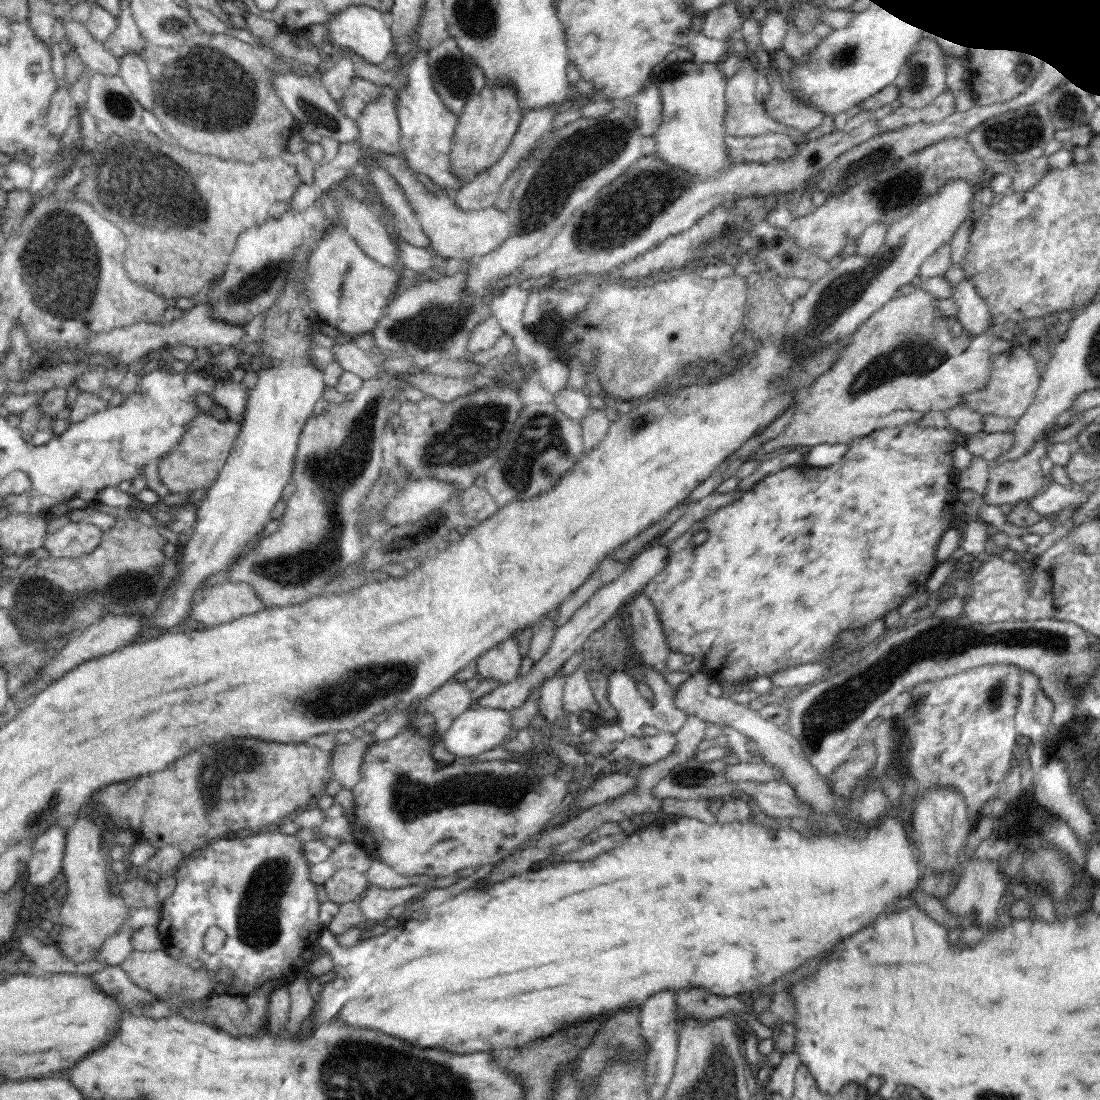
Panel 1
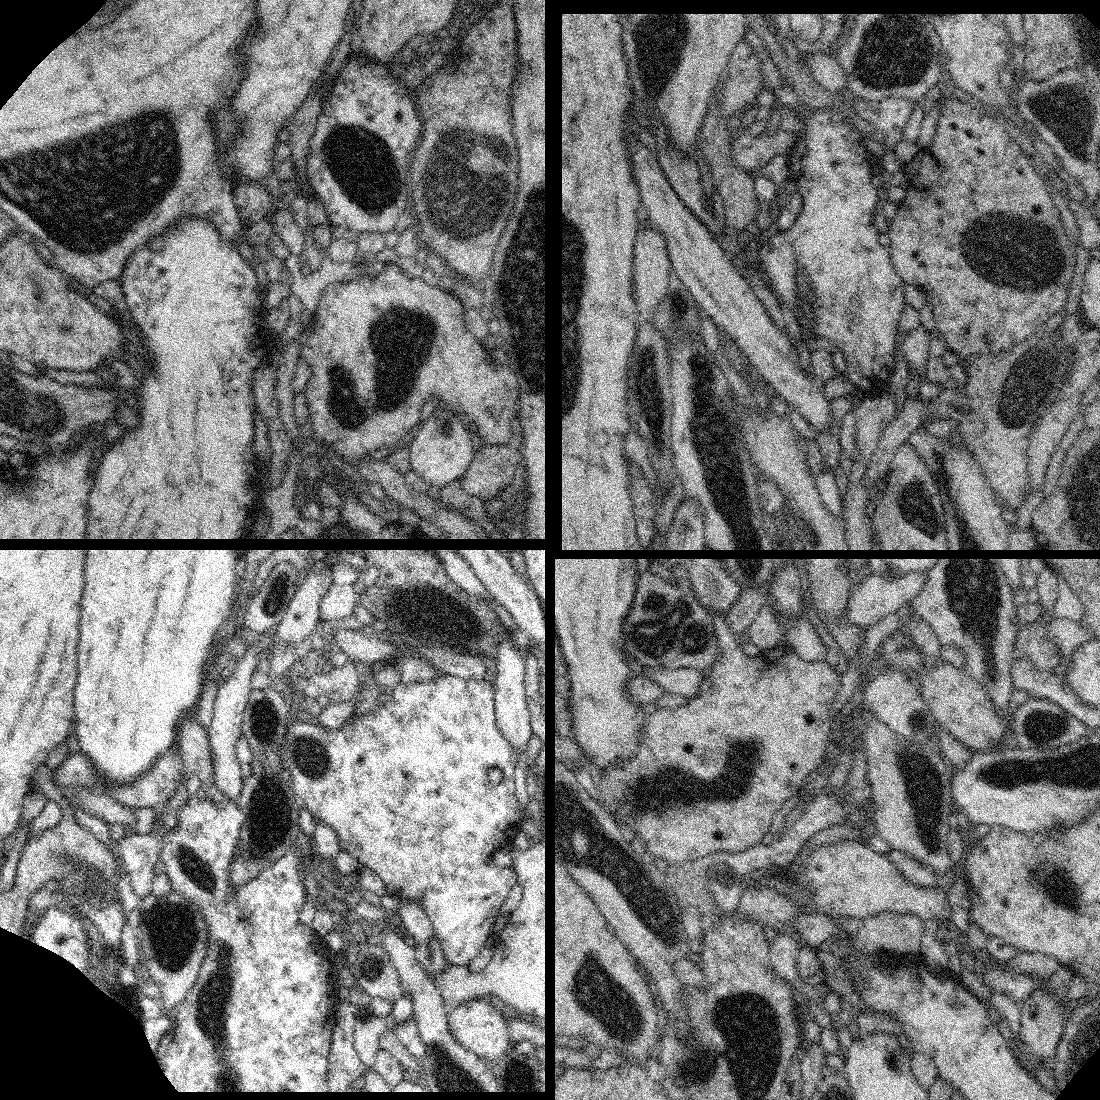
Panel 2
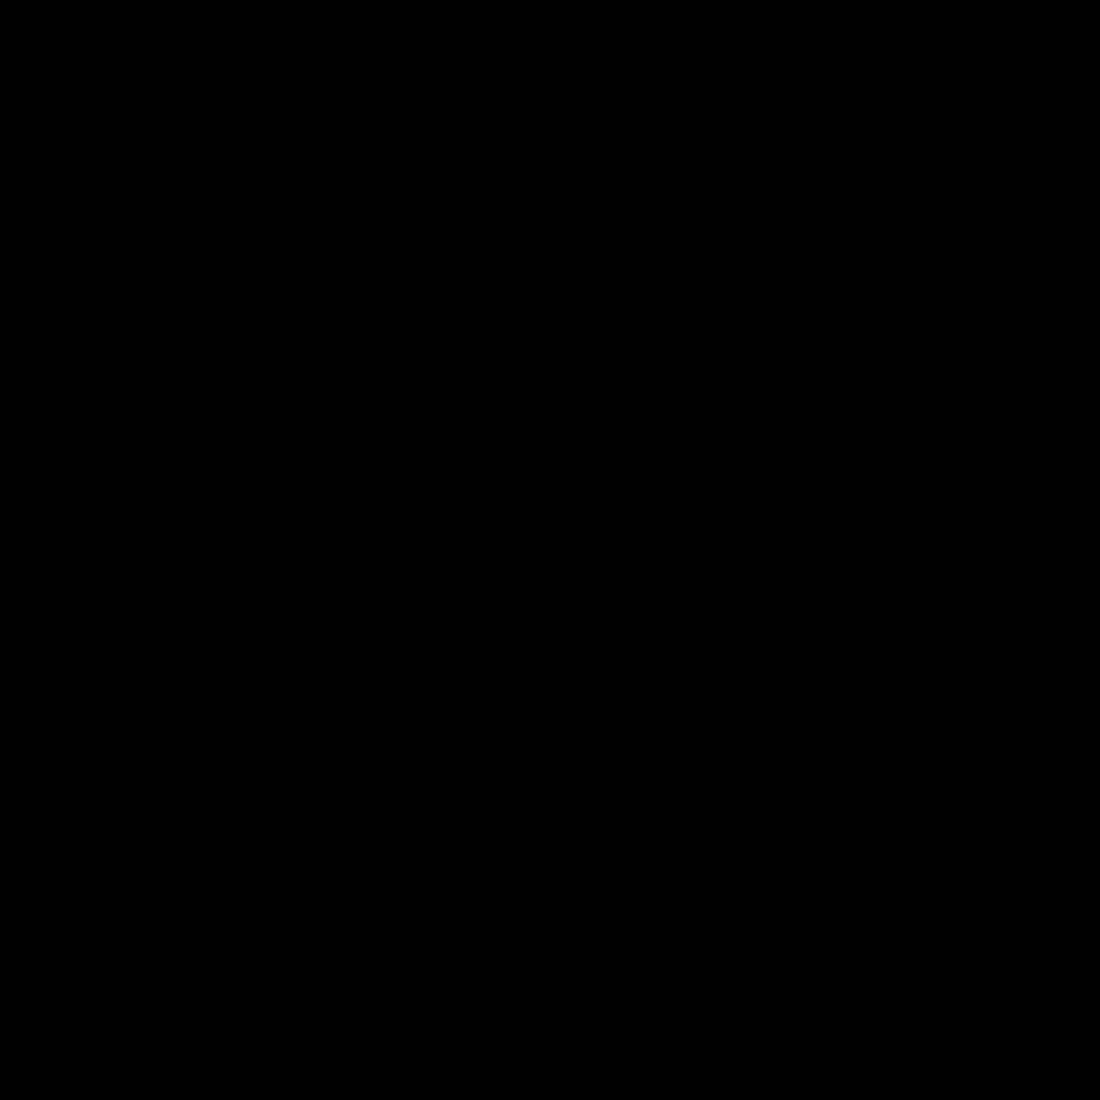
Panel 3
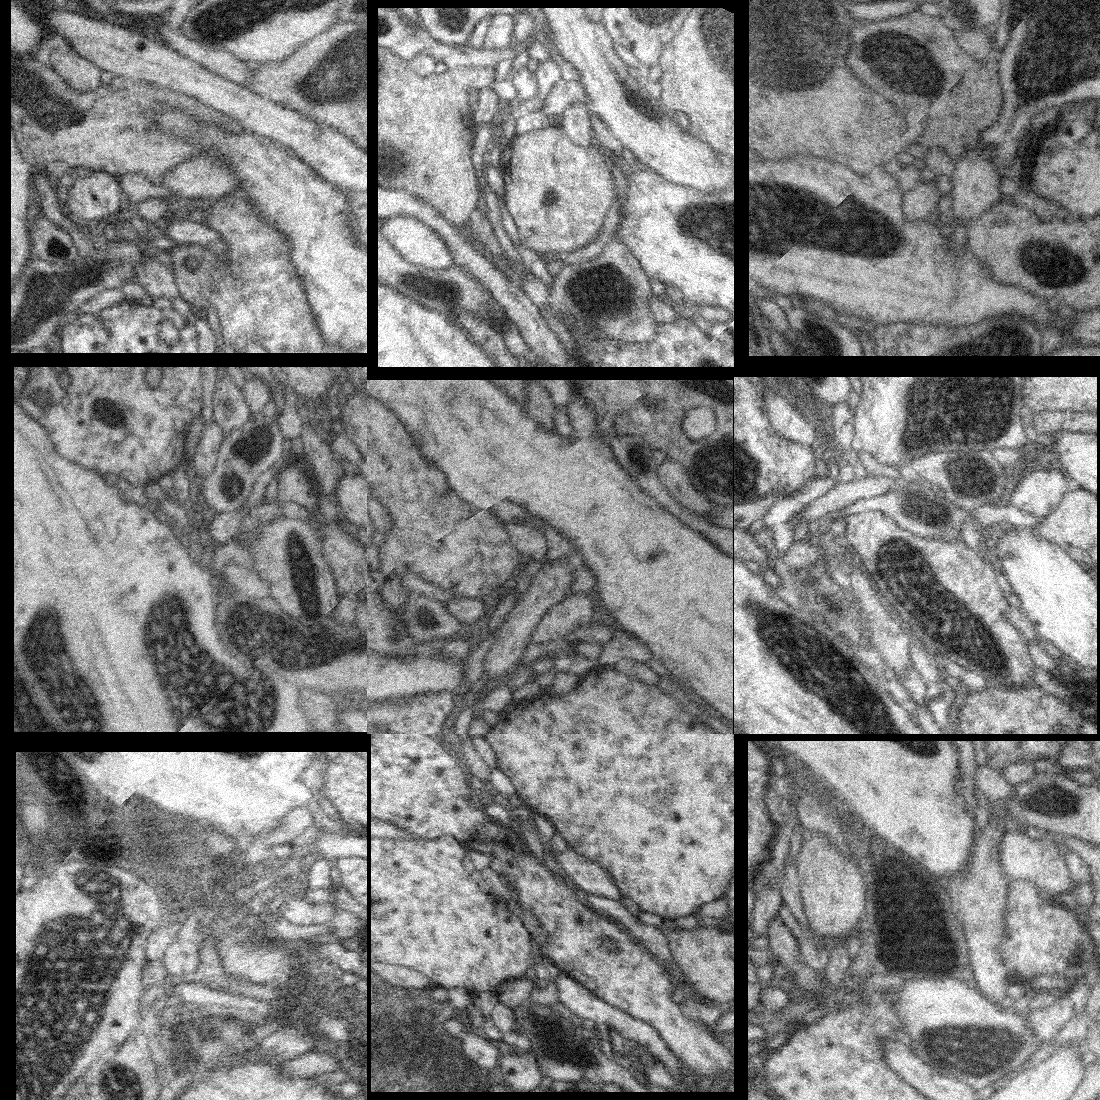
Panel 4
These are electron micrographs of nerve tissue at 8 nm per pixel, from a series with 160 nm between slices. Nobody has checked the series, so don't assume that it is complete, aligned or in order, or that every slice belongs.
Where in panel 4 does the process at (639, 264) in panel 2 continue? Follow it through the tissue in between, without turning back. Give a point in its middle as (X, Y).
(415, 242)

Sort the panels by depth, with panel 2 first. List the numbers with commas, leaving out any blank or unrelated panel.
2, 1, 4

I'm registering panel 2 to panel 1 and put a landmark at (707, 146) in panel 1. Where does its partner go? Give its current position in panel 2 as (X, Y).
(872, 892)

